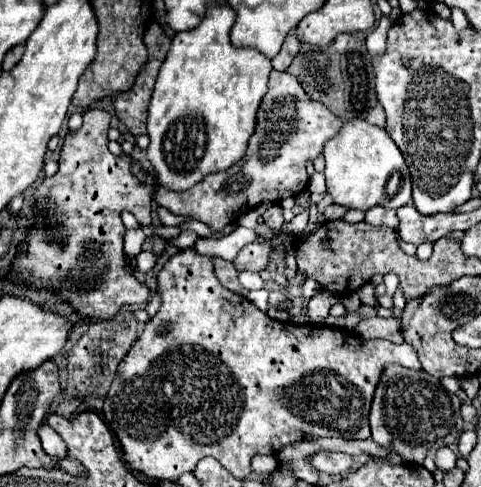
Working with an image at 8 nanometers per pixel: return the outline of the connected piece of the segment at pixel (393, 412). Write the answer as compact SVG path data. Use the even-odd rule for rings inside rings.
M387 364L369 412L371 438L381 446L393 446L393 452L403 456L409 464L423 464L429 450L451 446L463 432L463 420L459 412L459 398L447 392L437 378L423 370L403 368L399 364Z

